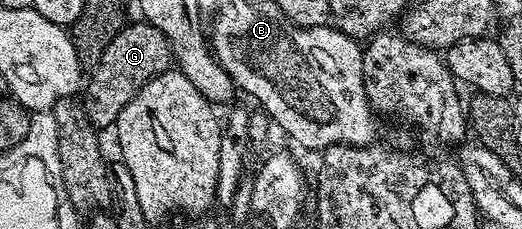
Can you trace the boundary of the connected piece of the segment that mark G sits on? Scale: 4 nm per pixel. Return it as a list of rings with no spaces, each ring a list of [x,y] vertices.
[[[148,22],[141,24],[126,23],[115,38],[111,38],[111,46],[103,50],[97,64],[92,65],[87,76],[87,87],[84,89],[83,107],[85,117],[98,130],[112,129],[116,125],[119,114],[135,98],[135,94],[149,80],[154,80],[159,74],[170,71],[174,63],[173,52],[165,37],[155,25]]]

